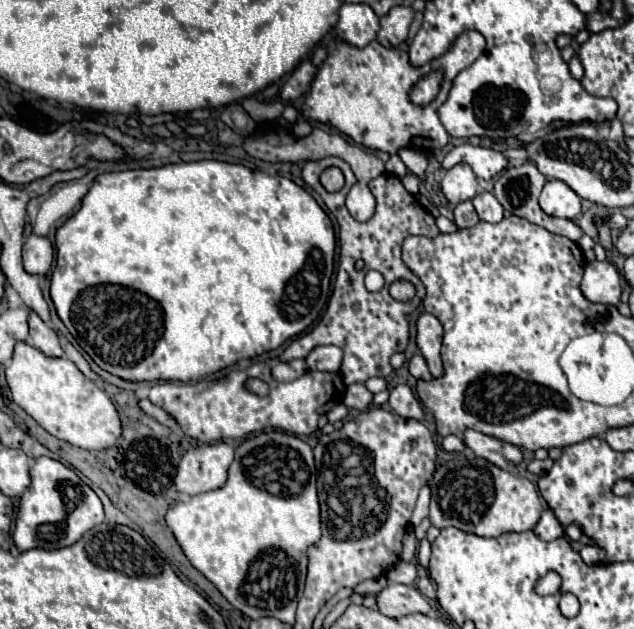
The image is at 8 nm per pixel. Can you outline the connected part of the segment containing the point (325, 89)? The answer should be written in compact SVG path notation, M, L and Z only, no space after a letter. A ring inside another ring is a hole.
M468 30L458 36L454 46L440 58L412 68L408 54L398 48L384 48L380 42L370 42L364 48L356 48L346 42L332 42L328 46L328 58L320 66L310 94L306 96L300 114L306 120L316 120L322 124L336 126L342 134L350 136L356 144L362 144L370 150L388 152L389 160L385 164L388 174L404 177L408 169L401 161L398 151L402 148L426 152L436 150L448 144L450 134L442 126L436 110L446 100L454 76L468 68L484 52L484 36L480 32ZM440 70L442 82L438 96L426 104L414 104L410 100L410 88L414 88L424 76Z

